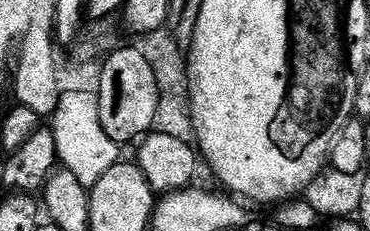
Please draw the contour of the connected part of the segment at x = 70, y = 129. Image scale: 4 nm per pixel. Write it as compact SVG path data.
M65 92L58 95L58 102L49 121L49 127L55 135L58 161L85 187L92 187L104 170L118 163L120 145L108 138L99 122L98 96L96 92Z

